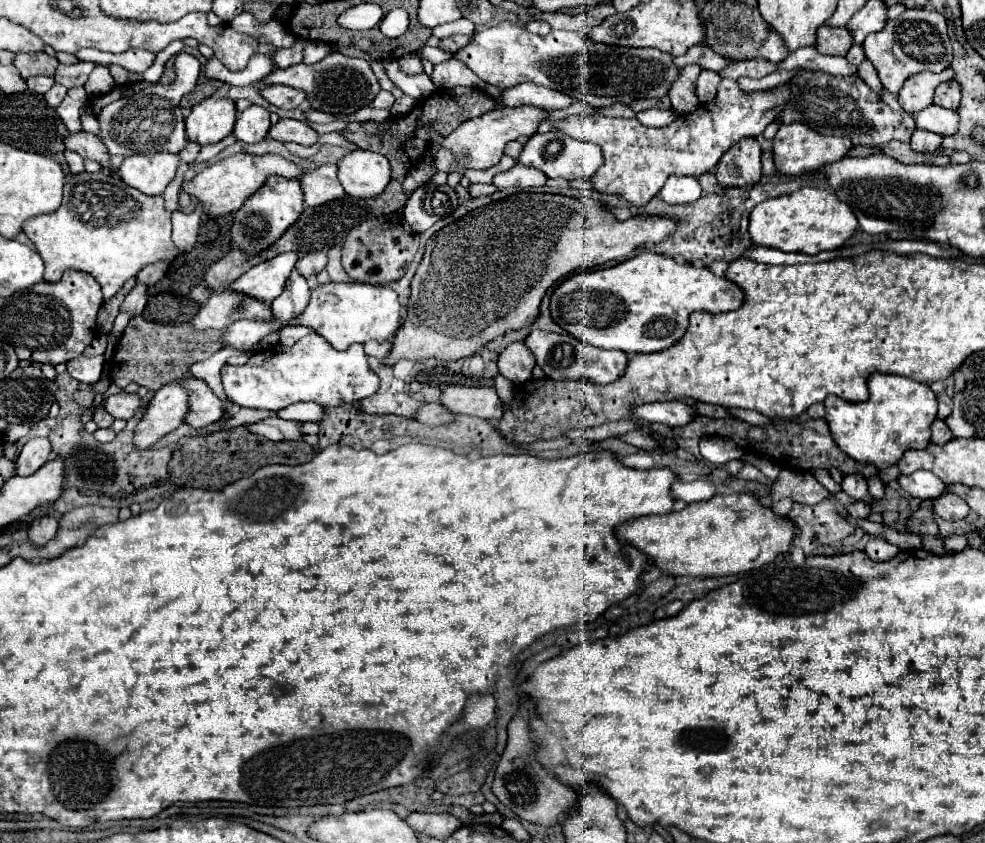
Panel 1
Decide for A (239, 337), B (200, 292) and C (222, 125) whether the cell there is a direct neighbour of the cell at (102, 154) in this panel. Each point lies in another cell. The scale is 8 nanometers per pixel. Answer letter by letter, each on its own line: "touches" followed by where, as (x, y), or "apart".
A: apart
B: apart
C: apart

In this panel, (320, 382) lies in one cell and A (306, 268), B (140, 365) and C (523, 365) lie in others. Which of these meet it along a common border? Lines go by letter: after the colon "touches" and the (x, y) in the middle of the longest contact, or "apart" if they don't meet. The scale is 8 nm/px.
A: apart
B: apart
C: apart

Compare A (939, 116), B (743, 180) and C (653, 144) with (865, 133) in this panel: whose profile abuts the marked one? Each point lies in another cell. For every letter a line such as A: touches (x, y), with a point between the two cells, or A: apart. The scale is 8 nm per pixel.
A: touches (914, 120)
B: apart
C: touches (785, 102)

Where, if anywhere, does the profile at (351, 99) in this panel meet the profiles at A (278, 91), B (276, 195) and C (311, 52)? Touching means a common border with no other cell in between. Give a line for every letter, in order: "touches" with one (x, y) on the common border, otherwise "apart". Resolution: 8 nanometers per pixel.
A: touches (289, 87)
B: apart
C: touches (316, 61)

